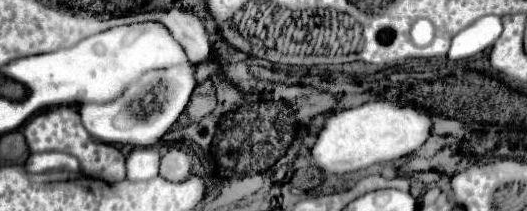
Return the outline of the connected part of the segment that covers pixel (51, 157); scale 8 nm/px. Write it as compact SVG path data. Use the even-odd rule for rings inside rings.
M42 152L42 154L30 154L26 160L26 168L30 172L42 174L42 172L54 172L54 170L70 170L78 172L78 160L74 156L62 154L62 152Z

